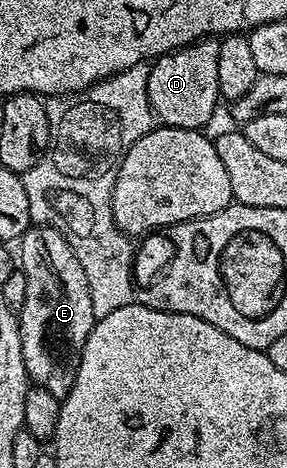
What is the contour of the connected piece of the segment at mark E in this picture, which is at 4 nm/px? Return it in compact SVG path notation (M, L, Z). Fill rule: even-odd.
M34 224L19 238L20 245L19 269L27 279L27 299L23 299L19 310L25 372L29 374L29 380L36 388L46 389L51 395L64 399L75 383L81 352L87 343L87 335L91 335L95 324L91 307L91 291L87 287L87 275L83 275L83 267L79 264L79 259L75 259L75 251L67 243L67 239L60 231L49 225Z

